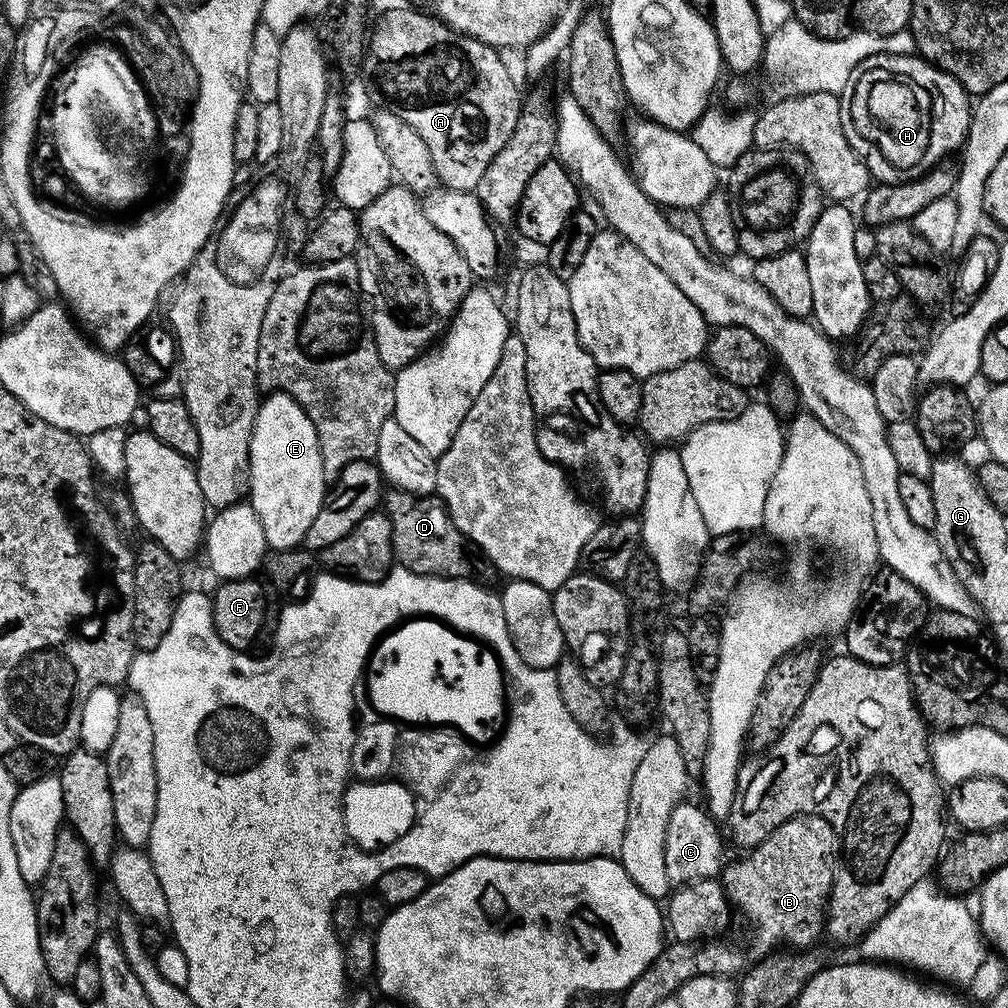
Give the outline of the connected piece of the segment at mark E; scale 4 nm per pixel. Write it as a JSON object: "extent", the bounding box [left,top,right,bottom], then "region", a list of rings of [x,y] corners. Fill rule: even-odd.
{"extent":[248,392,326,552],"region":[[[273,392],[265,395],[260,407],[256,409],[250,438],[248,496],[254,514],[258,514],[258,522],[262,522],[262,534],[266,534],[269,549],[281,552],[287,548],[300,548],[306,538],[306,530],[310,530],[318,510],[322,510],[325,495],[326,477],[314,422],[310,422],[302,406],[298,406],[296,399],[288,393]]]}

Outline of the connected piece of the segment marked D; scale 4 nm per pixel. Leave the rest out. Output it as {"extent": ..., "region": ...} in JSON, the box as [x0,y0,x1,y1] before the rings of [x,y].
{"extent":[382,487,498,586],"region":[[[389,487],[382,497],[382,511],[390,518],[392,558],[399,567],[419,576],[475,580],[485,586],[491,585],[492,579],[497,579],[498,573],[492,567],[492,561],[473,551],[468,537],[462,534],[462,530],[458,530],[458,526],[450,518],[443,500],[435,495],[419,496]]]}

